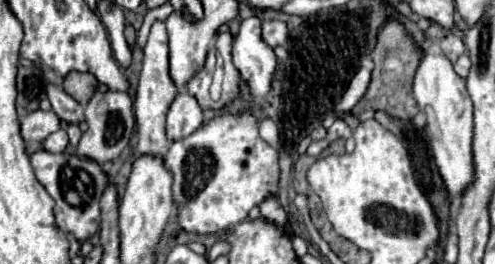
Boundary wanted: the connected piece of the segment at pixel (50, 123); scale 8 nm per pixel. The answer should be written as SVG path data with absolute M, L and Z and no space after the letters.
M34 111L28 113L22 123L22 137L24 141L44 141L50 133L60 129L60 119L54 111Z

